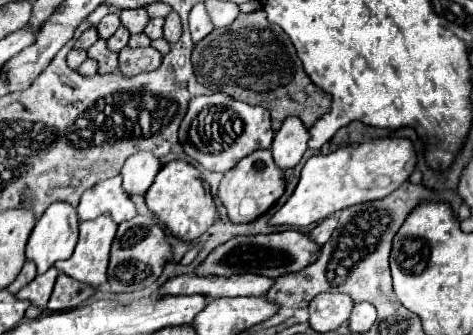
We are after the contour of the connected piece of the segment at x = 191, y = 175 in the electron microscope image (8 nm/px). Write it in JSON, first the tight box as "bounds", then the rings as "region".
{"bounds":[145,161,217,241],"region":[[[171,161],[167,165],[163,165],[163,169],[157,173],[153,185],[147,189],[145,193],[145,201],[147,207],[181,239],[185,241],[193,241],[197,237],[201,237],[215,221],[217,215],[217,207],[213,203],[211,191],[209,191],[209,199],[201,181],[201,171],[193,165],[189,165],[187,161]]]}

